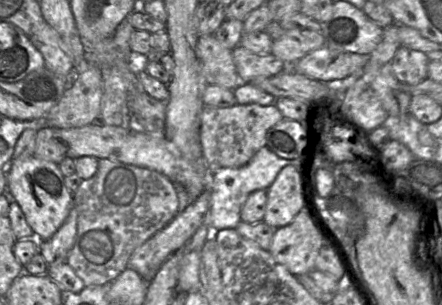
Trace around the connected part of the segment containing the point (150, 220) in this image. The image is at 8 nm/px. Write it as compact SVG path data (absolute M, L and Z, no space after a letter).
M99 159L97 172L82 181L74 193L78 212L77 233L66 261L85 286L103 285L113 281L127 268L133 251L164 229L178 214L178 196L174 183L165 175L148 168L110 159Z

